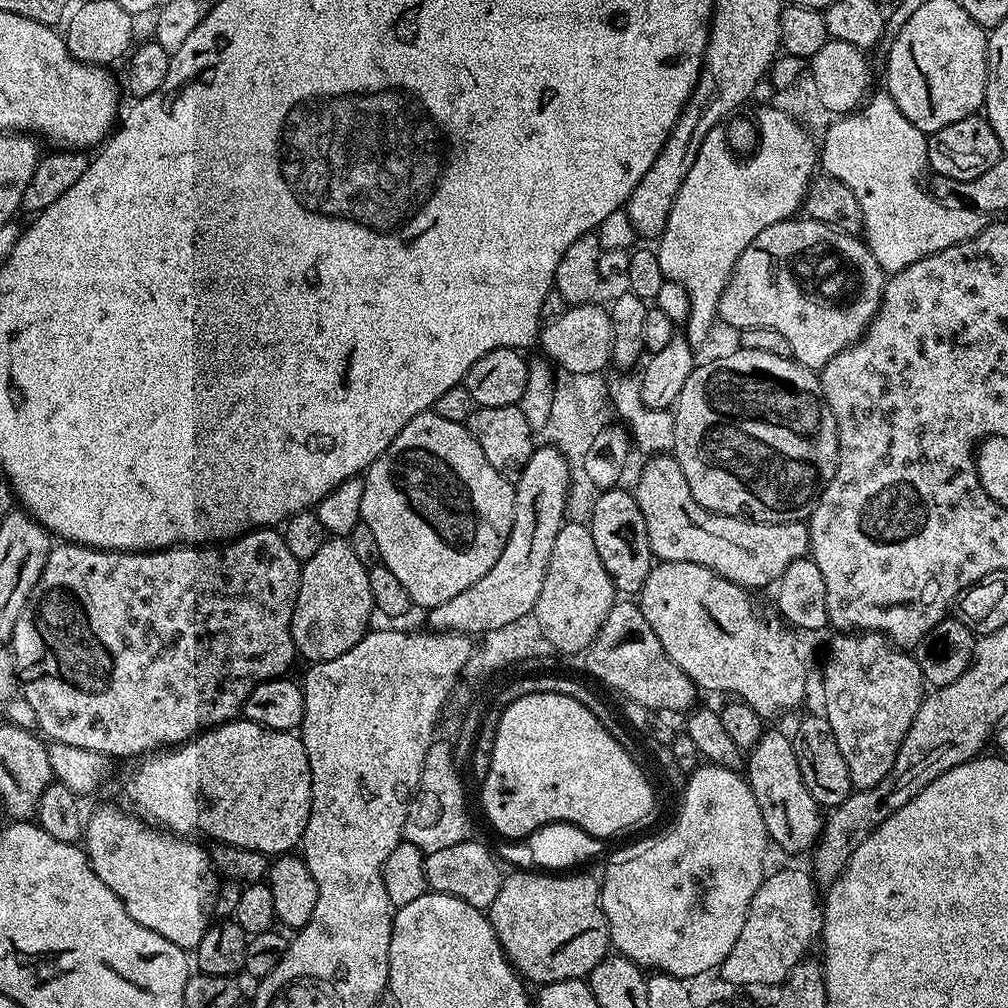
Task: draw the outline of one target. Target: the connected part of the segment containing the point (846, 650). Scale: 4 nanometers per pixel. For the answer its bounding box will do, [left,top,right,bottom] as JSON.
[822,630,926,789]

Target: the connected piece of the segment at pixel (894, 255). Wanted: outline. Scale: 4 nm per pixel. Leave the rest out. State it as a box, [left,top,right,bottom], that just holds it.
[818,94,989,274]

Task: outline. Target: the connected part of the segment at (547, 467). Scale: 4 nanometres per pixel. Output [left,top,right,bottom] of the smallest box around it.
[427,446,572,634]

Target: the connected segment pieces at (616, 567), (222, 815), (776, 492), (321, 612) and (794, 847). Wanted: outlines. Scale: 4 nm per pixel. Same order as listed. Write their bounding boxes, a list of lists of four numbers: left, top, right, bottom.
[[590,486,654,593],[124,718,312,858],[672,347,840,524],[292,538,374,662],[746,730,822,852]]

